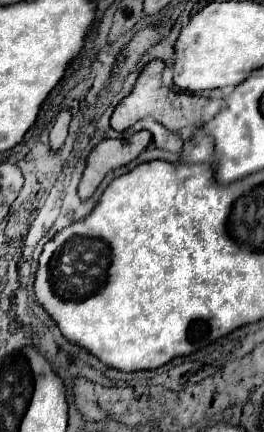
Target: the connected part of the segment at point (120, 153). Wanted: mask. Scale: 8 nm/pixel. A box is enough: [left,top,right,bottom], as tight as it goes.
[77,131,151,199]

